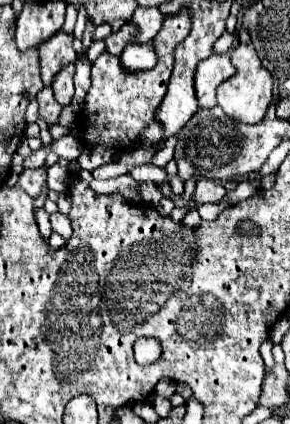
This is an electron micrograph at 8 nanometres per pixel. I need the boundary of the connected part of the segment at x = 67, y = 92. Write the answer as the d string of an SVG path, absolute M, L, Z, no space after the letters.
M73 65L63 67L63 71L59 71L59 75L55 75L55 83L51 85L53 93L55 93L55 99L61 105L71 103L71 97L73 97L73 73L75 73Z

